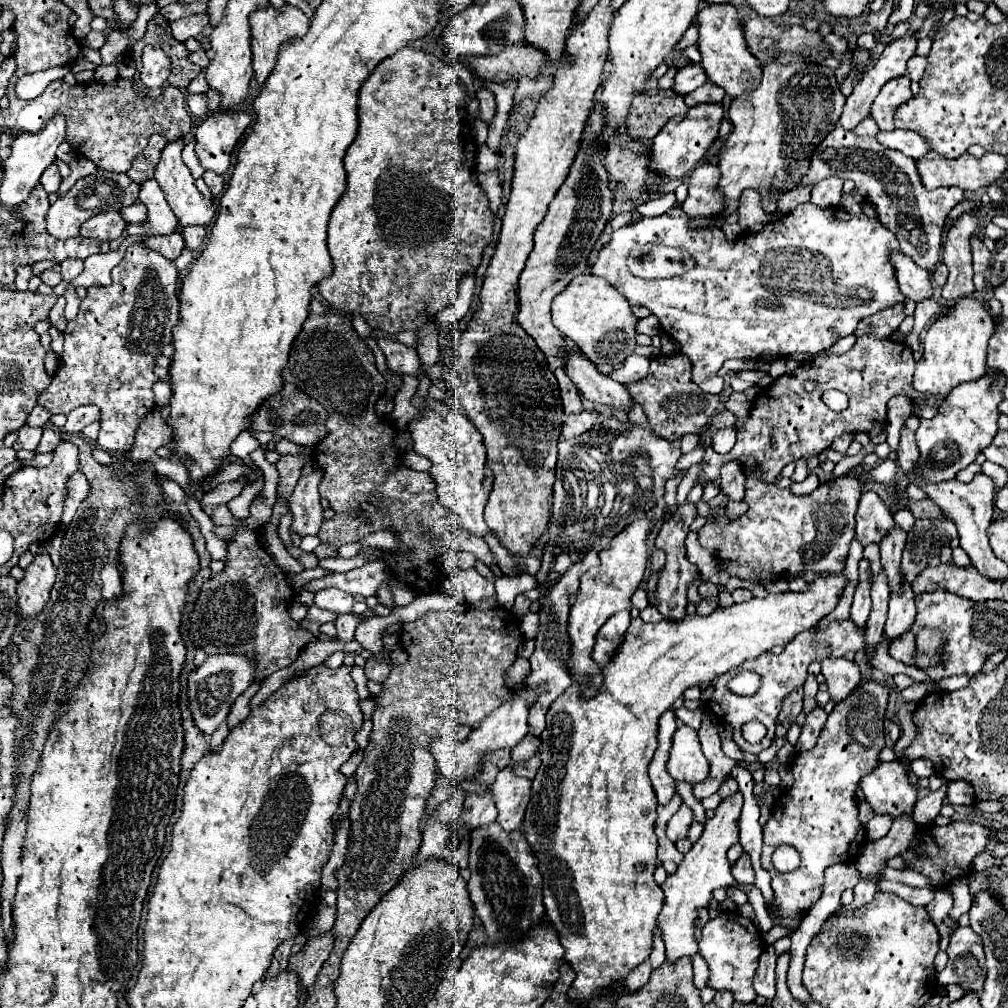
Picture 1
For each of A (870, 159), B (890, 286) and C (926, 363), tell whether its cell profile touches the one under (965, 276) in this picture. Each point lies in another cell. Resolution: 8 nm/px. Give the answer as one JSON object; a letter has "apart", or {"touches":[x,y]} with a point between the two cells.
{"A":{"touches":[941,246]},"B":"apart","C":{"touches":[961,296]}}

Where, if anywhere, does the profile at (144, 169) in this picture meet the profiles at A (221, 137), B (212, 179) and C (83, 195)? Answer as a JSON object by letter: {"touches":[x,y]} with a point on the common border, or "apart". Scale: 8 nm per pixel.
{"A":"apart","B":"apart","C":{"touches":[131,179]}}

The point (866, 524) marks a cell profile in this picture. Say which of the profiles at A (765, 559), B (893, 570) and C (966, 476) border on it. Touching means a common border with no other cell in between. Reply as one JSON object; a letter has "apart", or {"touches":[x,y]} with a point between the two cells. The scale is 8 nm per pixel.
{"A":{"touches":[855,511]},"B":{"touches":[886,532]},"C":"apart"}

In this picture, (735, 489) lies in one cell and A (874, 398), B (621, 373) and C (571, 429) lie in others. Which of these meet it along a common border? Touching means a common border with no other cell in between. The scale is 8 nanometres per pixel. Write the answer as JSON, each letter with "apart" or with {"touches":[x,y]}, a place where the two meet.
{"A":{"touches":[731,460]},"B":"apart","C":"apart"}

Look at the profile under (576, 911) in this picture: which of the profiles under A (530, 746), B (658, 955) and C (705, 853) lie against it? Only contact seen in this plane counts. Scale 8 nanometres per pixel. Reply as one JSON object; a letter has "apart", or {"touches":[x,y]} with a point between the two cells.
{"A":{"touches":[539,745]},"B":{"touches":[652,940]},"C":{"touches":[662,903]}}

